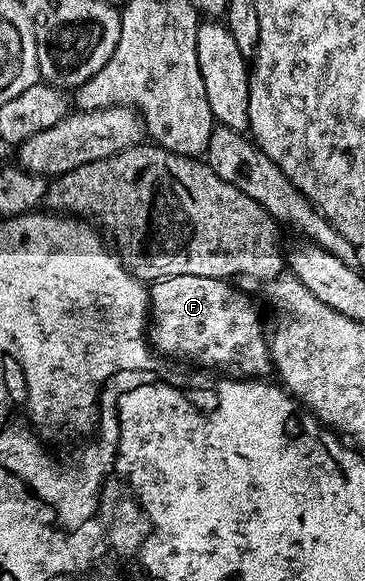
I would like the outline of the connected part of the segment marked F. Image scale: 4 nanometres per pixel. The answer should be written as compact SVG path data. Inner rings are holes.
M190 275L156 280L148 288L150 344L170 360L186 359L201 367L218 367L221 373L233 377L268 376L271 360L266 324L265 327L261 324L261 311L253 304L252 297L233 285L223 279Z

